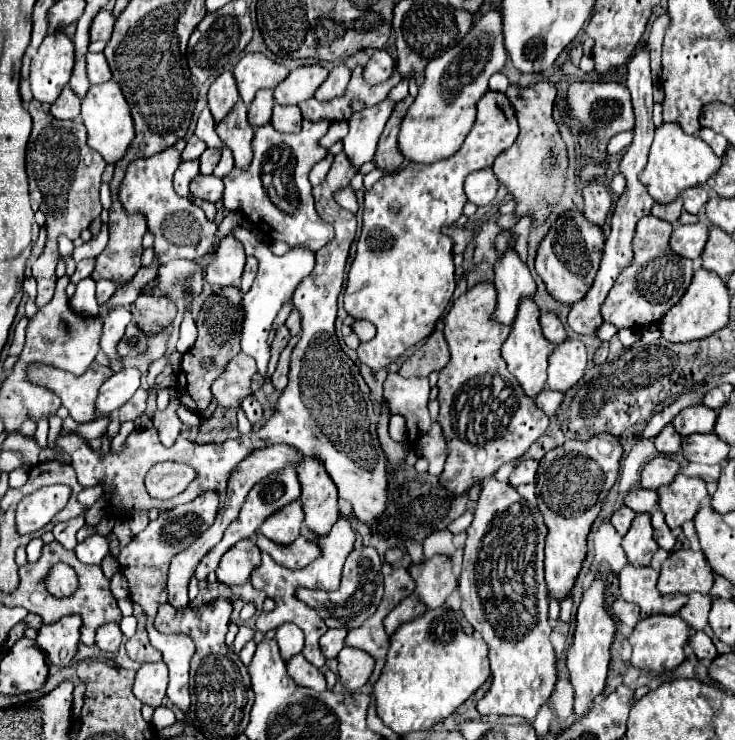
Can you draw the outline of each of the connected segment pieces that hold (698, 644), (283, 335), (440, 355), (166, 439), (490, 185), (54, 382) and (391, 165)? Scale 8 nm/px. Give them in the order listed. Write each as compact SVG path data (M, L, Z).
M697 631L697 633L691 637L689 645L691 645L691 649L695 651L695 655L697 655L699 659L709 659L709 661L713 661L713 659L719 655L717 649L715 649L715 645L713 645L713 641L711 641L703 631Z
M283 325L283 327L279 327L279 331L277 331L277 335L275 335L275 341L273 341L273 345L271 345L271 361L269 361L269 375L275 371L275 367L277 367L277 361L279 361L279 355L281 355L281 351L287 347L287 341L289 341L289 329Z
M435 330L427 339L427 341L419 347L411 357L407 357L401 365L401 375L403 377L429 377L433 371L441 371L450 360L450 352L445 341L443 332Z
M171 399L169 407L165 411L155 411L155 417L153 417L153 425L155 429L159 431L159 441L165 445L165 447L171 447L173 441L179 437L181 433L181 421L177 417L177 407L179 407L179 401L177 399Z
M491 167L470 173L464 182L464 191L469 201L475 205L487 205L495 199L499 181Z
M95 361L87 369L87 373L83 373L79 377L75 377L67 371L61 371L57 367L39 365L39 363L29 365L29 369L27 369L27 379L31 383L41 385L41 387L53 391L55 395L59 395L63 405L69 409L69 415L79 423L93 421L95 393L99 391L99 385L103 385L103 381L111 375L113 375L111 369L107 369Z
M407 97L405 101L397 103L397 107L393 109L393 113L391 113L387 125L385 125L385 131L379 139L379 145L377 145L377 151L375 151L375 157L373 157L373 163L377 165L377 169L383 169L389 175L395 173L403 163L403 155L397 149L397 133L399 133L401 119L407 113L411 101L413 101L413 97Z

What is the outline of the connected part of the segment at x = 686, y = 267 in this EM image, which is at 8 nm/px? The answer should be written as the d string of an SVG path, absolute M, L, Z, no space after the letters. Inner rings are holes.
M647 215L639 221L633 239L635 261L619 275L619 281L613 285L601 309L603 319L607 323L627 329L637 329L637 327L643 329L655 325L685 295L693 279L693 261L671 251L669 247L671 231L673 231L671 223L657 219L653 215Z

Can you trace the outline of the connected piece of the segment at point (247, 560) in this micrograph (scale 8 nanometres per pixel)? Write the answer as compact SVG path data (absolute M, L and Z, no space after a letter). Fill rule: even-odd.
M239 541L221 559L217 567L217 581L229 587L243 585L251 579L251 573L261 565L261 551L255 541Z

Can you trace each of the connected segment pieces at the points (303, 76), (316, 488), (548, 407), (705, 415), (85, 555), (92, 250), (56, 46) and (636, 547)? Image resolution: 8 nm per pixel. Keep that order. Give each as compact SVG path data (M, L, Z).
M309 65L293 69L287 79L275 87L275 103L279 105L299 105L313 97L317 87L325 81L329 71L321 65Z
M305 459L303 465L299 465L297 475L303 487L299 501L305 513L305 523L315 535L323 537L339 519L335 483L327 477L327 471L319 465L319 461L311 459Z
M543 389L537 397L535 397L535 403L537 403L537 407L545 413L545 415L555 415L555 411L559 409L559 405L561 405L561 401L563 401L563 393L555 393L555 391L551 391L551 389Z
M695 405L695 407L687 407L681 411L681 419L683 425L679 429L679 433L683 437L693 435L693 433L711 433L717 421L717 411L705 407L705 405Z
M91 535L75 547L75 553L81 563L101 563L103 557L109 553L107 539L103 535Z
M103 225L103 227L101 227L101 233L99 233L95 239L91 239L89 243L85 243L85 245L81 245L81 247L75 247L75 251L73 251L75 263L81 261L81 259L85 259L85 257L97 257L97 255L101 255L101 251L103 251L105 245L107 245L107 237L109 237L109 227Z
M49 33L31 59L31 91L37 101L51 103L71 79L73 71L73 41L61 33Z
M639 513L635 521L631 523L631 529L623 537L623 549L627 553L627 559L631 565L651 565L651 559L659 545L653 539L651 529L651 515Z

